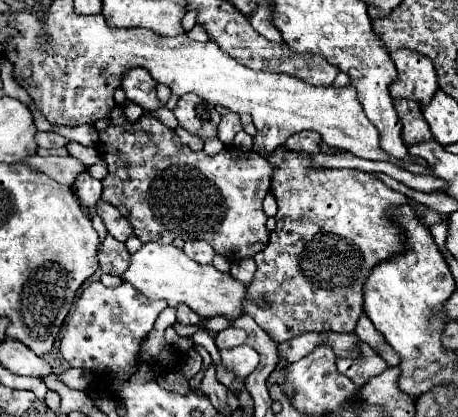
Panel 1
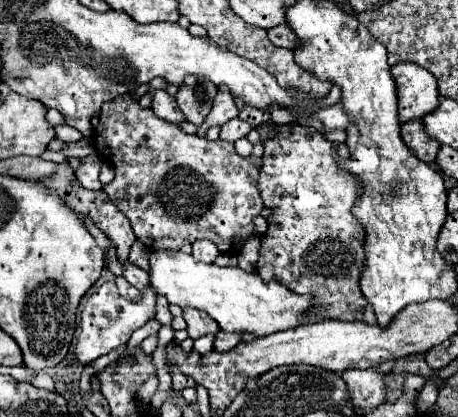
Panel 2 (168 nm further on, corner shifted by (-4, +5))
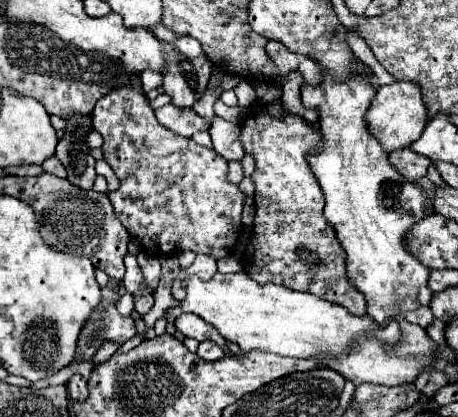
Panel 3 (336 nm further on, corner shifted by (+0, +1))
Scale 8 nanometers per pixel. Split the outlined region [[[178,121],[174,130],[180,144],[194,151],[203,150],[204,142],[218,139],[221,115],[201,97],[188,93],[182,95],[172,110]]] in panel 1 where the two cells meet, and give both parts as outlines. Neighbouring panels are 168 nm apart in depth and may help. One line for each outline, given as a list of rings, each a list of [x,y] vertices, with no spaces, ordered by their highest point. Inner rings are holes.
[[[188,93],[182,95],[172,110],[178,121],[178,126],[185,131],[201,138],[203,142],[218,139],[217,133],[221,115],[201,97]]]
[[[177,126],[174,130],[176,138],[179,138],[180,144],[189,147],[194,151],[203,150],[204,142],[201,138],[196,137],[196,135],[191,135],[183,129],[183,127]]]

